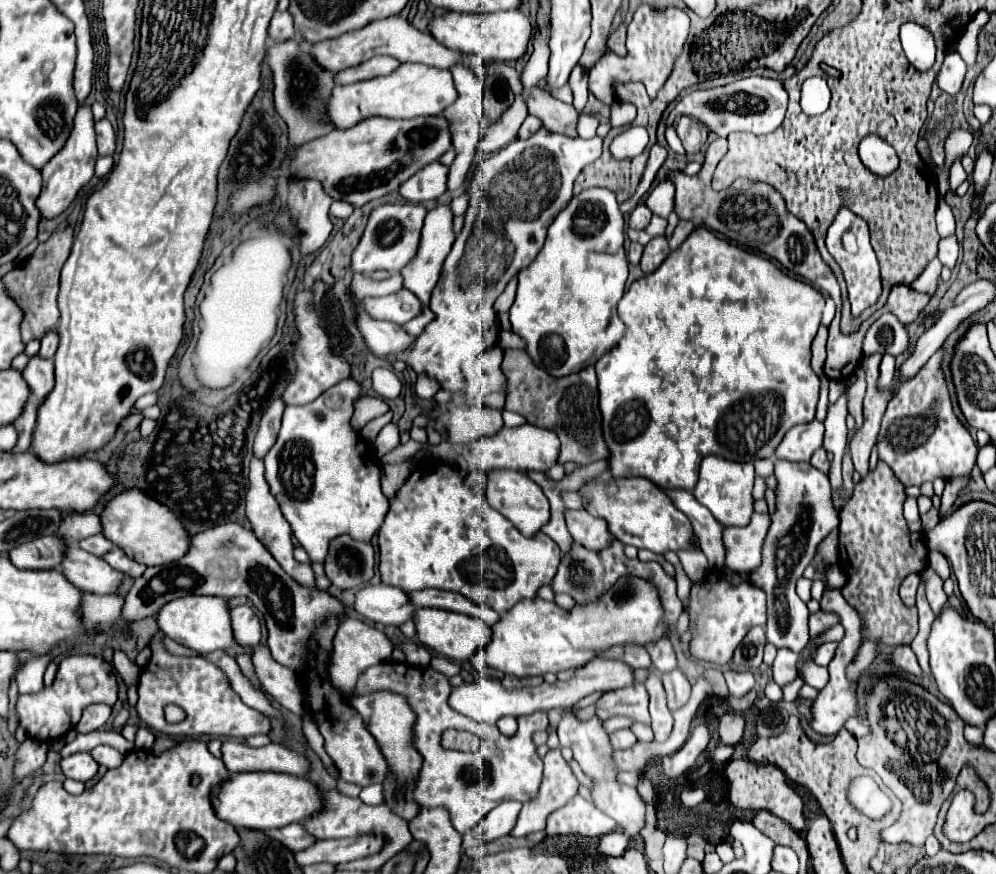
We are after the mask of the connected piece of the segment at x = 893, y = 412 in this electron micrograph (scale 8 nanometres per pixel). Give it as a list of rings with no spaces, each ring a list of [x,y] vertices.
[[[937,350],[937,354],[933,354],[913,378],[899,386],[881,424],[876,444],[878,457],[889,462],[891,470],[905,486],[921,486],[935,478],[949,480],[969,474],[973,460],[977,458],[975,440],[953,412],[947,380],[941,370],[941,358],[943,350]]]

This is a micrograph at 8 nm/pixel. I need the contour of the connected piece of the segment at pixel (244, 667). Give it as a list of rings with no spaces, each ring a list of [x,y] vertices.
[[[241,654],[241,656],[237,656],[237,662],[239,662],[239,666],[241,666],[241,672],[259,688],[261,686],[261,682],[257,680],[257,676],[255,676],[255,668],[253,668],[253,664],[251,664],[251,656],[247,656],[247,654]]]

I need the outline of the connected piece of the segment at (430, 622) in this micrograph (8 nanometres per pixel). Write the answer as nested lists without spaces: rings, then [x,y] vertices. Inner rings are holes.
[[[419,608],[415,610],[413,620],[415,620],[417,640],[431,652],[449,660],[469,660],[473,652],[477,652],[491,640],[491,628],[485,626],[479,618],[467,614],[439,610],[439,608]]]

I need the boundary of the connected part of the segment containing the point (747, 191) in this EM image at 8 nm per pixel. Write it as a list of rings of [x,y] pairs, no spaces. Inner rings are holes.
[[[715,138],[705,148],[705,162],[697,176],[687,176],[683,172],[673,174],[673,182],[677,186],[675,212],[679,214],[679,218],[691,220],[695,226],[707,226],[713,232],[721,234],[723,238],[729,238],[729,242],[739,248],[743,248],[745,244],[745,248],[751,252],[759,250],[761,254],[775,258],[791,274],[813,284],[817,290],[827,292],[833,300],[837,300],[837,310],[841,310],[841,294],[835,274],[823,262],[809,228],[799,218],[787,212],[785,200],[773,186],[757,184],[741,178],[735,184],[731,184],[727,190],[715,192],[711,188],[711,176],[717,166],[717,144],[725,144],[725,142],[727,142],[725,138]],[[763,210],[771,210],[771,212],[763,212]]]

